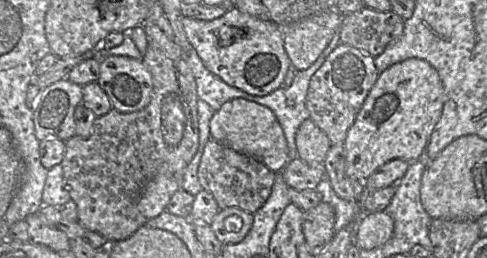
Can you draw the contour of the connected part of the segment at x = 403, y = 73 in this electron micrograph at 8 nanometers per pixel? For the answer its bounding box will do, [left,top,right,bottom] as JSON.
[343,58,444,182]

